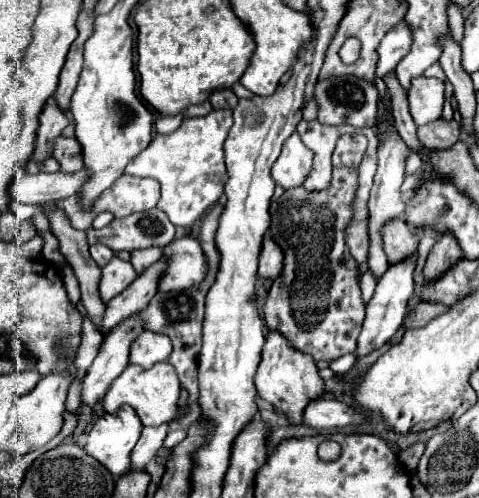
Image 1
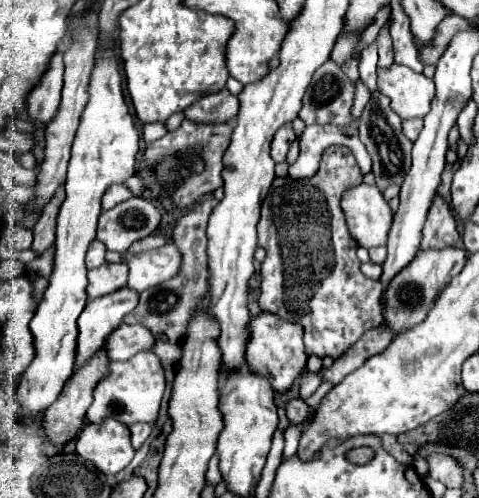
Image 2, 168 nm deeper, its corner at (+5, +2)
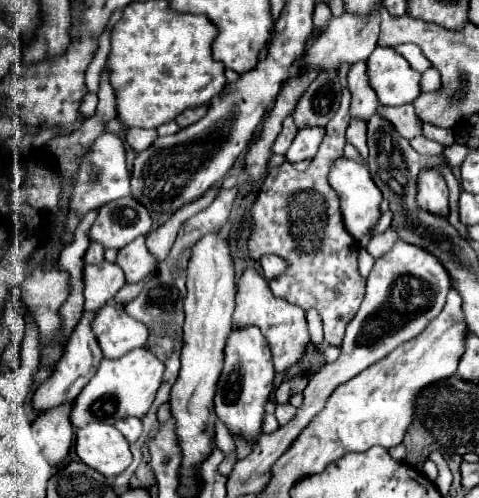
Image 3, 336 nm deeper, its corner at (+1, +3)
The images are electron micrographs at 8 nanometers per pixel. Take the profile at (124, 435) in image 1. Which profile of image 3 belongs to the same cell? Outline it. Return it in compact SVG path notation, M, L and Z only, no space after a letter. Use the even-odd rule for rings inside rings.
M93 422L79 428L75 448L87 466L99 470L107 478L119 476L133 460L129 442L115 430L115 426L105 422Z

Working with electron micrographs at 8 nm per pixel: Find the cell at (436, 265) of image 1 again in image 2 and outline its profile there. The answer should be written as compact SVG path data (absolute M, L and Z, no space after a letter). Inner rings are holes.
M439 193L433 197L433 203L429 207L429 213L427 213L427 219L425 219L425 225L423 225L421 233L423 233L423 237L421 237L421 247L423 249L453 247L459 239L451 209Z

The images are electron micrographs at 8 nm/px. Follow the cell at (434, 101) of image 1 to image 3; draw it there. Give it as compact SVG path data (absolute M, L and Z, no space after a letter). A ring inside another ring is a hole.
M377 46L373 54L367 58L367 74L371 80L371 86L383 106L403 106L403 104L413 104L421 96L421 72L413 70L409 62L399 56L393 48L387 46Z

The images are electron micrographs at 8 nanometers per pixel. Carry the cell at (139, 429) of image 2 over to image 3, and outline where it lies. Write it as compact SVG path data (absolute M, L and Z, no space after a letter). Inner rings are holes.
M125 418L125 420L119 420L115 426L123 432L123 436L125 436L131 444L137 442L139 436L143 434L143 422L141 422L139 418Z

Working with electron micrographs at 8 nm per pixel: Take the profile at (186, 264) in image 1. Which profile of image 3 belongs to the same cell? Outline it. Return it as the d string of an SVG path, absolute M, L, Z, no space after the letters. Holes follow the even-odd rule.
M139 236L131 244L119 250L117 264L123 268L127 282L141 282L153 278L153 274L159 268L159 262L155 256L145 248L145 238Z

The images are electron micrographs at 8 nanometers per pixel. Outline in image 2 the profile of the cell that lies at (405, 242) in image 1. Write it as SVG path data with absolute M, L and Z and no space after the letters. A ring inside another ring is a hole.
M361 183L343 193L341 209L353 239L365 247L379 247L387 243L393 213L375 185Z

